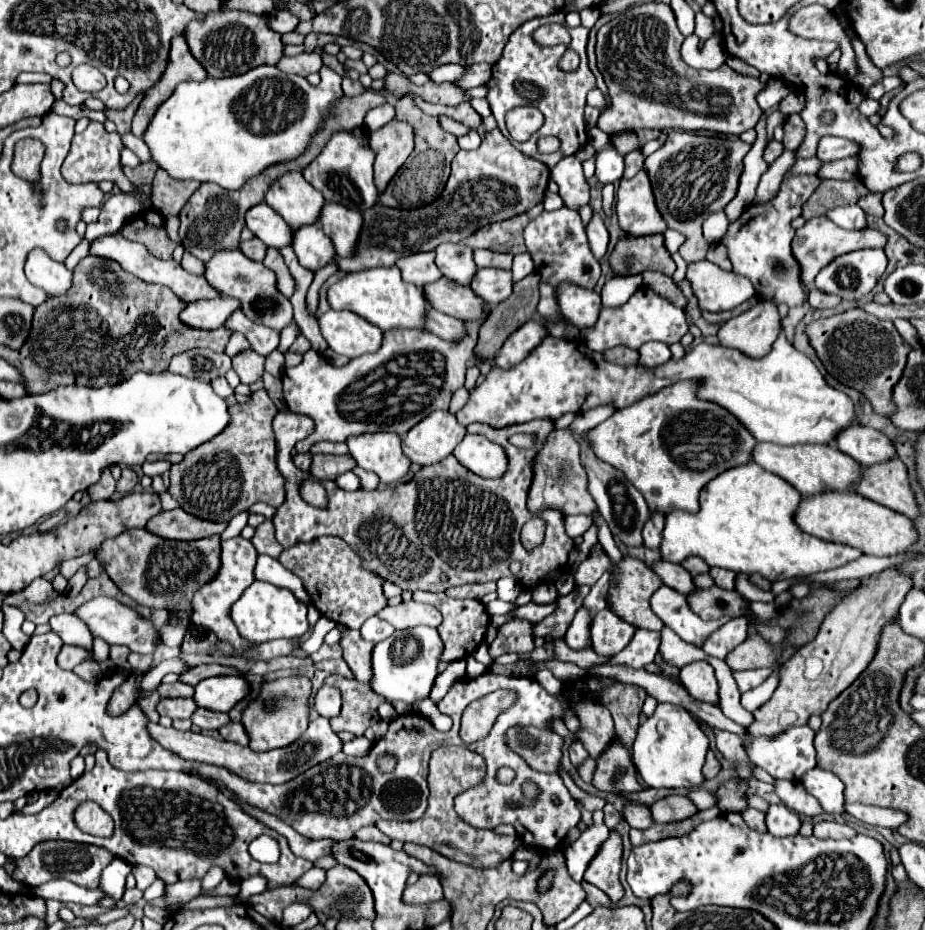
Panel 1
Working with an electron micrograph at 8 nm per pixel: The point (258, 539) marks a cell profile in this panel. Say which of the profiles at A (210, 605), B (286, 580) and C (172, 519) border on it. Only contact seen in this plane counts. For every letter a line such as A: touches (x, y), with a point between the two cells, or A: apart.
A: touches (253, 547)
B: touches (268, 555)
C: apart

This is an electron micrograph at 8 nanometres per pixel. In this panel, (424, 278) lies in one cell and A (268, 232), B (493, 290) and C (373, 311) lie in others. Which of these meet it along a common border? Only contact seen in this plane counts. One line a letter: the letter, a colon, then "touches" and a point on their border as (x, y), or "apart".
A: apart
B: apart
C: touches (404, 280)

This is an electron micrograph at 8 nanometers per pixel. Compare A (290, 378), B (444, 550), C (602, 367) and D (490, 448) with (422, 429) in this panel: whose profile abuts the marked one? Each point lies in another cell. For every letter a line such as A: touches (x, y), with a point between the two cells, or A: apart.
A: touches (424, 418)
B: touches (436, 462)
C: touches (459, 422)
D: touches (458, 444)

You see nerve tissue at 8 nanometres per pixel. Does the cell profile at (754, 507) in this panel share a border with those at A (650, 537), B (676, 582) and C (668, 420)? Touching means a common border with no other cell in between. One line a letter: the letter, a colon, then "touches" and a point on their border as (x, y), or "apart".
A: touches (661, 532)
B: touches (670, 561)
C: touches (704, 488)

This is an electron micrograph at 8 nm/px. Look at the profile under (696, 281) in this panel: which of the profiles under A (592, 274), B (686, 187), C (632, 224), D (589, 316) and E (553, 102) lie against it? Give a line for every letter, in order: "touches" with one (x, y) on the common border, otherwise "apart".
A: apart
B: touches (697, 260)
C: apart
D: apart
E: apart

